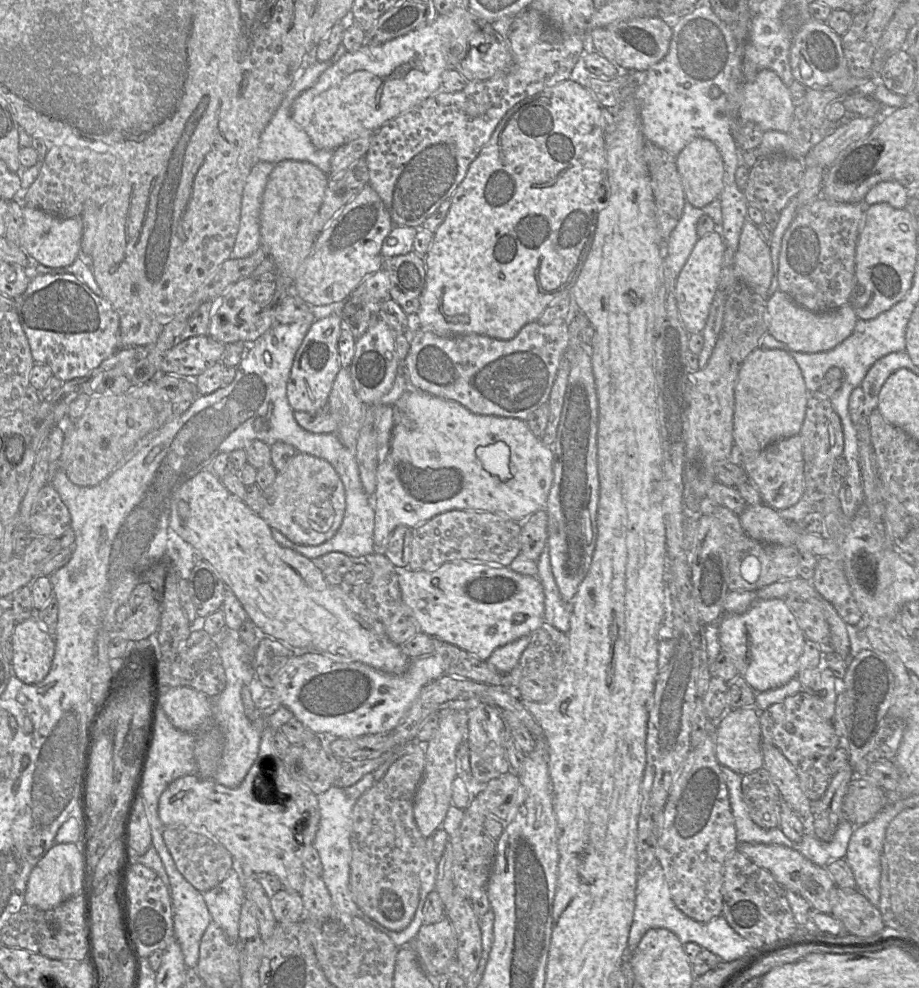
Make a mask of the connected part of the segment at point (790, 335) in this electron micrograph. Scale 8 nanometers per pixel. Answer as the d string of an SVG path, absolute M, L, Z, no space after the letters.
M779 289L768 296L765 305L767 332L791 350L803 353L824 352L835 348L851 335L858 319L850 303L831 311L813 312L794 302Z

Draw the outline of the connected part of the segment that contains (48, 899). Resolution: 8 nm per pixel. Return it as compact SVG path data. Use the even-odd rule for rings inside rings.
M55 843L32 869L26 888L25 904L50 910L64 901L81 894L82 865L77 843Z

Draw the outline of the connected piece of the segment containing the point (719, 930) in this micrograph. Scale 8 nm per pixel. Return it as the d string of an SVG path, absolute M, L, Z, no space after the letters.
M654 860L650 868L638 876L634 915L627 941L627 951L633 952L644 934L653 928L667 929L673 932L683 945L694 942L725 962L740 959L752 949L751 944L728 924L723 915L719 915L707 923L700 923L679 910L672 900L663 868L658 860Z

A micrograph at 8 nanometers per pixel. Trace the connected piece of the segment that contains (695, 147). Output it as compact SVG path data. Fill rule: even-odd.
M706 138L693 139L675 161L688 203L703 208L719 198L723 190L724 165L712 141Z

